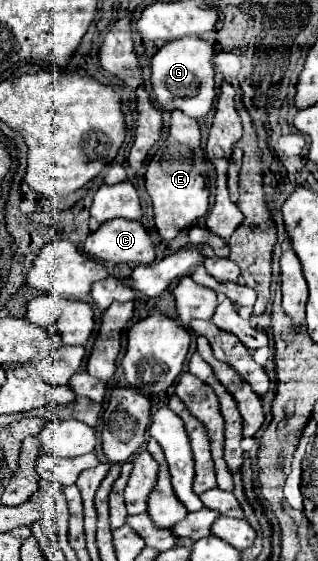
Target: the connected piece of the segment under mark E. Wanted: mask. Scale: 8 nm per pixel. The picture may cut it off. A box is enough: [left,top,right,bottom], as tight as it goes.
[144,110,208,240]

